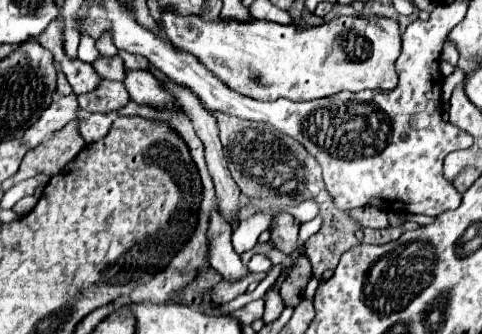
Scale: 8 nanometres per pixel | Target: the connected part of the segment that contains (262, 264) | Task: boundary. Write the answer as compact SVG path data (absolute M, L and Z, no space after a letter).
M262 254L252 256L252 260L248 262L248 270L250 272L266 272L270 268L272 268L272 262L266 256L262 256Z

